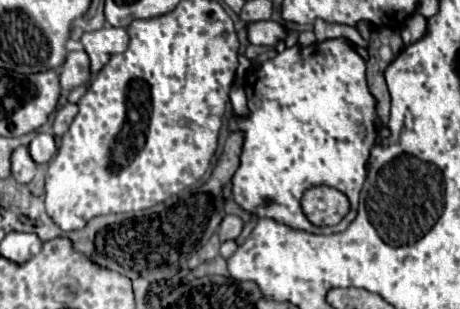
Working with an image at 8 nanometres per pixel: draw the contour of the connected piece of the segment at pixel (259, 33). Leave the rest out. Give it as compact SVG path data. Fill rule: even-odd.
M264 20L264 22L248 24L248 40L250 40L250 44L274 46L278 40L284 40L284 38L286 38L286 28L280 26L278 22Z

